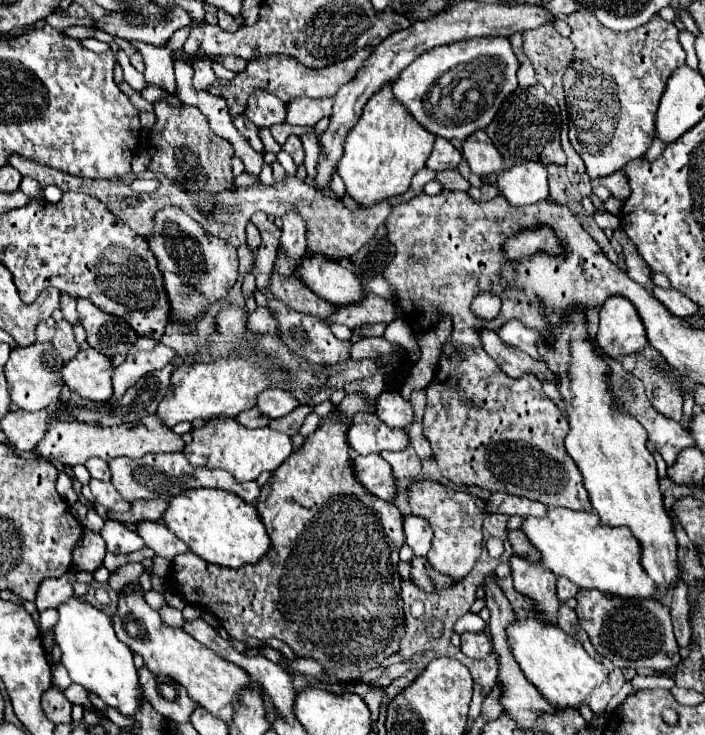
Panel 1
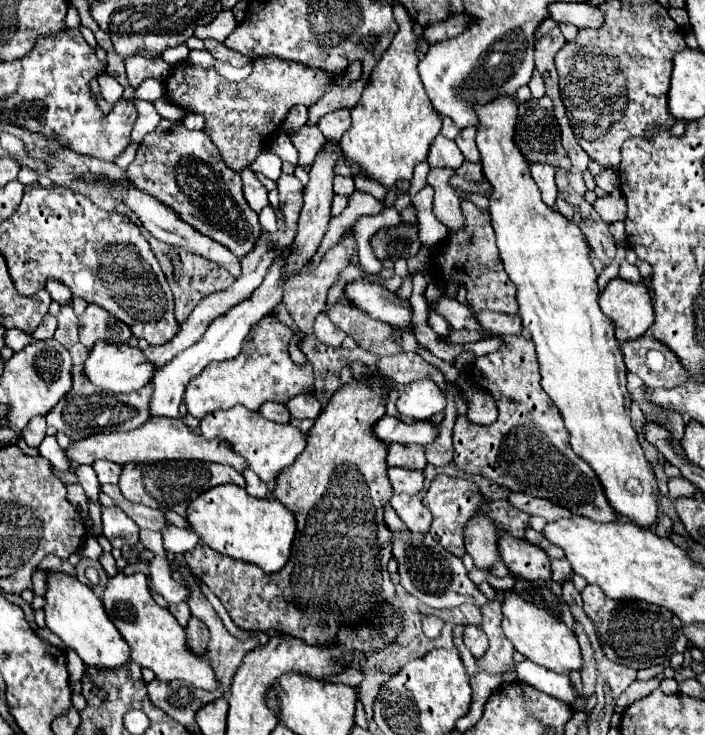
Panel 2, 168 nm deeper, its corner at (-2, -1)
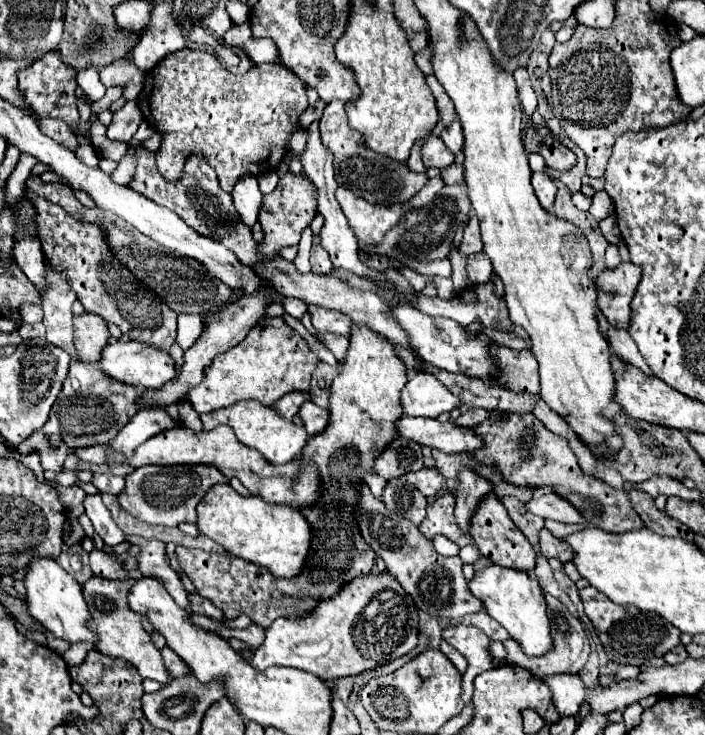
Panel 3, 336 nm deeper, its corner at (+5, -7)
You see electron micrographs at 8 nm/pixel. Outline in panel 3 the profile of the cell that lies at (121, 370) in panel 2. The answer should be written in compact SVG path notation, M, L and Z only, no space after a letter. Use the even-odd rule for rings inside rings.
M112 340L106 346L106 350L102 350L100 366L102 366L102 370L106 370L106 374L110 374L112 378L116 378L120 382L134 386L136 390L142 390L142 386L150 386L150 388L164 386L166 382L170 382L176 376L174 358L166 350L150 346L150 344L140 342L140 340L130 340L130 342Z

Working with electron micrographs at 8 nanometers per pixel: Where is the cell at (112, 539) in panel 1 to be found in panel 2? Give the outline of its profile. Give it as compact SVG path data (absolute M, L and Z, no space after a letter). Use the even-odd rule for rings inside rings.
M103 508L103 534L113 548L135 546L139 540L139 526L119 508Z

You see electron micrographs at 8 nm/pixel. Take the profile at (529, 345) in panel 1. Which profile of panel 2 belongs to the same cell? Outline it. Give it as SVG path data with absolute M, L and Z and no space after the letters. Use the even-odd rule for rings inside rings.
M479 312L475 314L479 324L497 336L519 336L523 332L519 316L505 316L497 312Z

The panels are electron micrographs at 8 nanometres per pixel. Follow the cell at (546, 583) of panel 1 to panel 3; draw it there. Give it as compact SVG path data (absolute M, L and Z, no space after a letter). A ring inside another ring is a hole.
M494 492L486 494L486 498L482 498L480 504L476 506L476 510L470 518L470 536L472 536L474 544L478 546L480 554L486 556L490 562L498 562L500 566L516 568L516 570L532 570L536 564L536 552L534 552L532 544L510 520L508 510L504 508L504 504L498 500L498 496Z

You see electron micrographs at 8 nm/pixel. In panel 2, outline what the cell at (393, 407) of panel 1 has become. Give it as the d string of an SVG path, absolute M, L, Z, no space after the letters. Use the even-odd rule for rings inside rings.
M417 380L403 386L397 400L397 412L409 420L425 420L445 408L445 392L431 380Z

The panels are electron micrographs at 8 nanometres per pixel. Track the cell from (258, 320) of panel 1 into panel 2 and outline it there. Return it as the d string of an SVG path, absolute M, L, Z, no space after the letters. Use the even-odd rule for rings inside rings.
M273 314L265 316L255 324L245 338L245 344L237 358L225 362L211 362L197 378L193 378L185 388L187 414L195 418L205 418L213 410L229 410L237 404L251 412L257 412L263 402L287 402L293 396L313 388L311 364L297 366L289 358L289 342L293 330L283 326Z

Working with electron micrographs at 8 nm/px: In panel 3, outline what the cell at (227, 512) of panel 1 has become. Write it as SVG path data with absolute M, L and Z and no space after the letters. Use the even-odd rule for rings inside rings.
M230 484L212 486L212 490L206 492L202 502L198 504L198 528L204 536L212 538L220 546L226 546L226 550L232 556L256 562L280 578L292 578L292 576L302 572L302 568L306 564L308 550L310 550L310 534L312 534L312 528L306 522L302 512L294 510L292 506L284 506L284 504L268 504L258 496L244 498Z

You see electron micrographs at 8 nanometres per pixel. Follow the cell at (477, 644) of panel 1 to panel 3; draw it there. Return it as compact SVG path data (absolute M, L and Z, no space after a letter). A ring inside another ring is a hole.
M462 624L448 626L442 632L442 638L448 644L452 644L456 650L460 650L468 660L468 670L462 680L464 682L462 684L462 700L468 706L470 698L472 698L472 678L494 668L492 654L488 652L490 638L476 626L462 626Z

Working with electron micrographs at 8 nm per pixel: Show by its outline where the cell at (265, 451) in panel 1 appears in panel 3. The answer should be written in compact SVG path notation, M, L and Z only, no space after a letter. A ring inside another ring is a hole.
M258 400L238 402L234 406L222 408L222 410L202 414L200 418L202 418L202 424L204 424L206 430L212 430L212 428L216 428L220 424L232 426L232 430L236 432L240 442L246 442L246 446L256 448L258 452L262 452L262 456L266 456L268 462L276 462L278 466L298 458L302 454L302 448L308 442L308 434L306 434L304 426L296 426L292 420L282 418L272 406L262 406Z

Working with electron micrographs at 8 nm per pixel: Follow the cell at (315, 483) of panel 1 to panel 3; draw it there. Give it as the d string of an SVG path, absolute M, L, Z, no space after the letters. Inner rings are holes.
M352 324L350 346L342 370L330 388L330 426L322 434L312 436L302 450L302 462L316 462L324 480L324 492L318 506L302 510L312 526L312 548L302 574L290 580L276 580L266 568L230 554L218 556L184 546L176 548L178 564L194 582L198 594L210 598L224 610L228 620L246 612L258 626L268 628L276 616L302 616L322 598L338 594L346 580L372 572L376 554L358 534L352 512L358 500L358 486L362 484L364 472L372 468L374 454L378 456L396 436L396 420L404 414L400 392L406 382L408 368L396 354L392 342L368 326Z

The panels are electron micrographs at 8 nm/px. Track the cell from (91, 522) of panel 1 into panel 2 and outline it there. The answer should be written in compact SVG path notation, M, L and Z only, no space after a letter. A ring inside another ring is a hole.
M77 466L75 474L77 474L79 484L83 486L87 498L89 498L91 502L99 504L99 492L101 492L101 490L99 490L99 480L97 480L97 476L95 476L95 470L93 470L91 466Z

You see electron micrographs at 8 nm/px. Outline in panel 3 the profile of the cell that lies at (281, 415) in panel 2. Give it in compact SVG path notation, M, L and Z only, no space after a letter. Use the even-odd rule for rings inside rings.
M290 392L290 394L286 394L286 398L280 398L280 400L274 404L274 408L276 408L278 414L282 414L284 418L290 418L290 420L292 420L292 418L298 414L300 406L302 406L306 400L310 400L310 394L308 394L308 392Z

